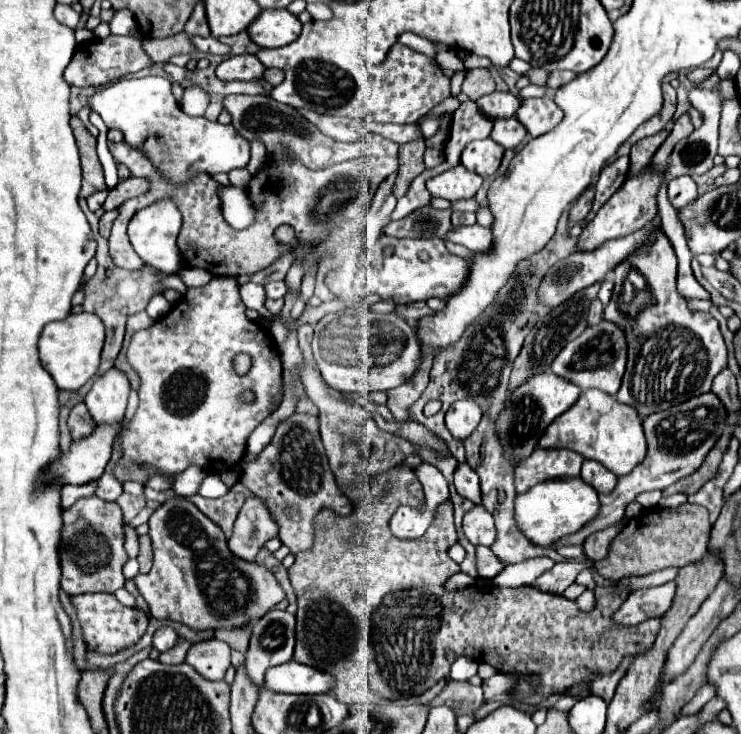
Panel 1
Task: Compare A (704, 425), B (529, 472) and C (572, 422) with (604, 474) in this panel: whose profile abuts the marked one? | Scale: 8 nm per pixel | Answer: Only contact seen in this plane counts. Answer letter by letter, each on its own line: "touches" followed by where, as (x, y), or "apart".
A: touches (611, 490)
B: touches (580, 467)
C: touches (604, 466)

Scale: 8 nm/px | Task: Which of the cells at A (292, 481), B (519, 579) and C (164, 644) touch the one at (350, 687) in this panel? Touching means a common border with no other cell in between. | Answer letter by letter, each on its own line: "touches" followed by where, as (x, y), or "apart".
A: touches (351, 504)
B: touches (509, 586)
C: apart

